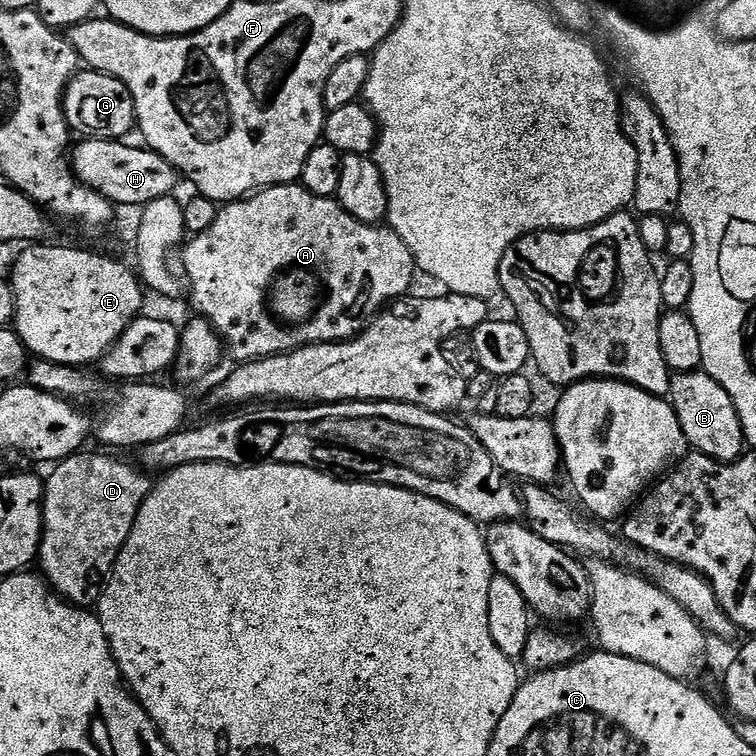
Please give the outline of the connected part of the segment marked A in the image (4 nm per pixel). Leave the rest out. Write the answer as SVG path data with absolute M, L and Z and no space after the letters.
M299 183L294 184L279 184L273 188L265 188L247 198L241 198L225 203L223 207L217 211L216 217L214 218L214 226L210 226L210 230L205 232L195 233L183 245L182 251L184 250L184 272L183 275L186 277L187 287L190 289L190 298L192 294L192 304L197 308L199 315L203 319L208 320L212 324L212 329L219 334L223 347L233 356L233 361L236 362L247 362L250 360L261 360L267 356L280 356L284 352L293 352L296 348L304 348L307 344L335 344L341 340L354 340L369 324L373 323L374 317L381 311L380 308L387 300L396 300L408 287L412 284L412 279L418 276L418 269L416 266L416 260L410 254L410 250L402 242L402 238L398 238L398 234L393 232L391 227L388 226L377 226L375 224L367 224L366 222L358 222L358 218L354 218L349 212L344 211L344 207L340 205L340 201L331 196L316 196L310 190L306 190Z

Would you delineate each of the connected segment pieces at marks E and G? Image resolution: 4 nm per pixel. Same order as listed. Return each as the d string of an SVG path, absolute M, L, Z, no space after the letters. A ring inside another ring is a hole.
M28 246L24 253L16 260L16 265L12 268L10 283L16 295L16 318L14 330L20 336L25 348L33 357L58 362L59 364L75 364L77 366L95 365L109 350L114 346L114 342L132 325L132 321L141 315L144 304L144 294L146 295L145 285L141 277L131 268L127 268L120 260L111 260L108 256L99 256L96 252L83 252L80 248L40 248L44 246Z
M91 70L77 71L68 83L68 89L64 92L64 117L68 119L68 127L73 133L81 132L81 137L98 140L123 141L127 137L124 135L137 127L134 98L130 90L126 90L118 78Z

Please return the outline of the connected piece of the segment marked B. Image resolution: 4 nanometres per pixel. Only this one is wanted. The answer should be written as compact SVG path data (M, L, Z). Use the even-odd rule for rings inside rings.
M697 370L695 372L675 373L672 377L670 403L672 409L678 414L678 422L682 426L682 434L686 434L689 449L706 454L715 460L737 460L738 457L744 455L746 441L742 430L742 422L738 418L738 410L730 398L730 394L726 394L726 390L722 390L720 383L714 378L710 378L707 372Z

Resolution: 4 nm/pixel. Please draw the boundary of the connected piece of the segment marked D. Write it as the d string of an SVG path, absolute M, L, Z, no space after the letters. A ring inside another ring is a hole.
M81 450L59 461L44 480L44 533L40 539L39 571L57 596L77 606L96 606L112 574L112 567L136 521L142 502L152 492L153 481L139 467L131 468L112 456Z

